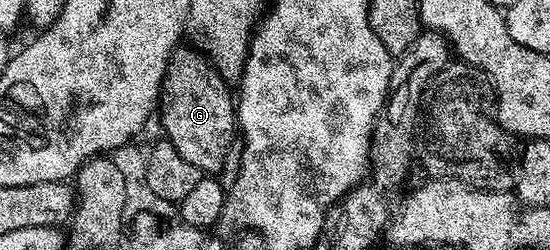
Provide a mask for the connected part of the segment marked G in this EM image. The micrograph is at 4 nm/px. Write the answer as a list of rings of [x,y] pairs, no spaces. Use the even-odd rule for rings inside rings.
[[[178,46],[169,58],[159,94],[159,117],[161,113],[161,123],[166,140],[171,142],[179,155],[182,155],[187,163],[199,167],[204,174],[215,175],[220,172],[226,161],[226,153],[237,133],[235,99],[228,82],[219,75],[208,58],[200,50],[187,47]]]

